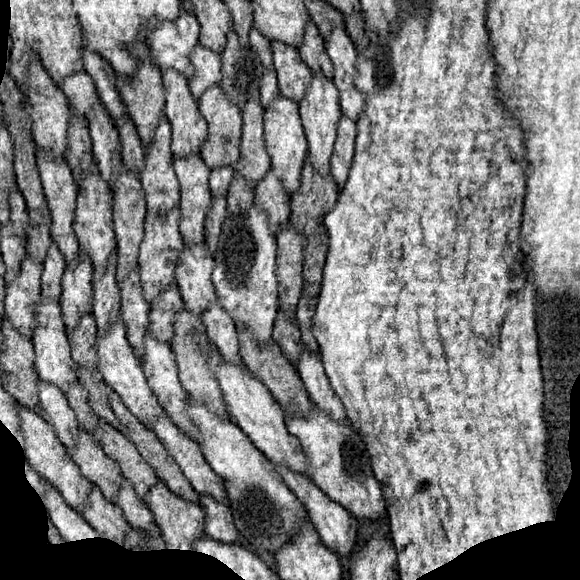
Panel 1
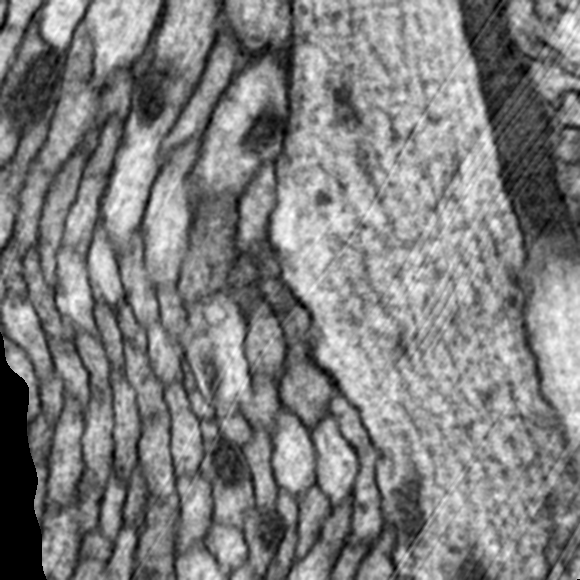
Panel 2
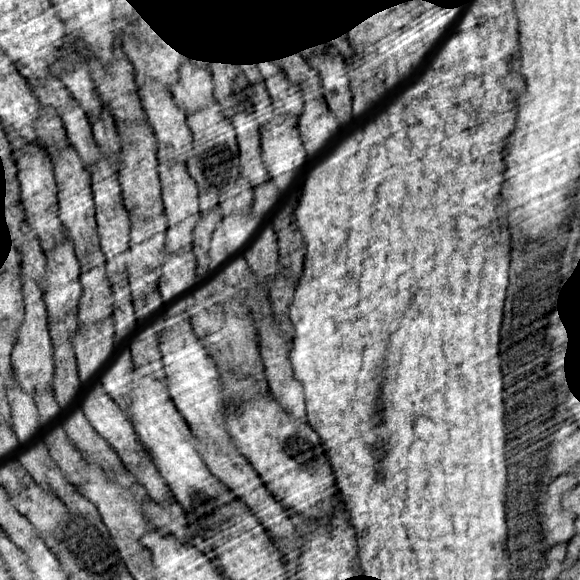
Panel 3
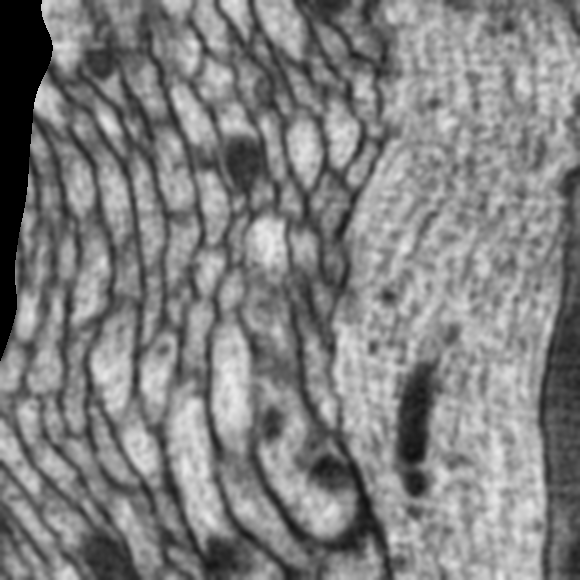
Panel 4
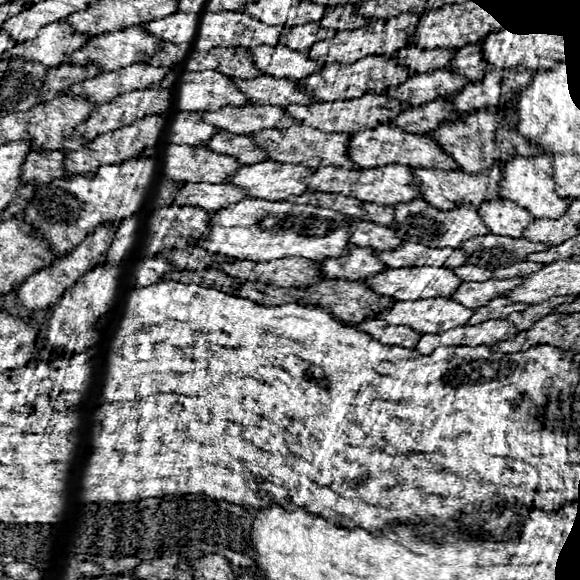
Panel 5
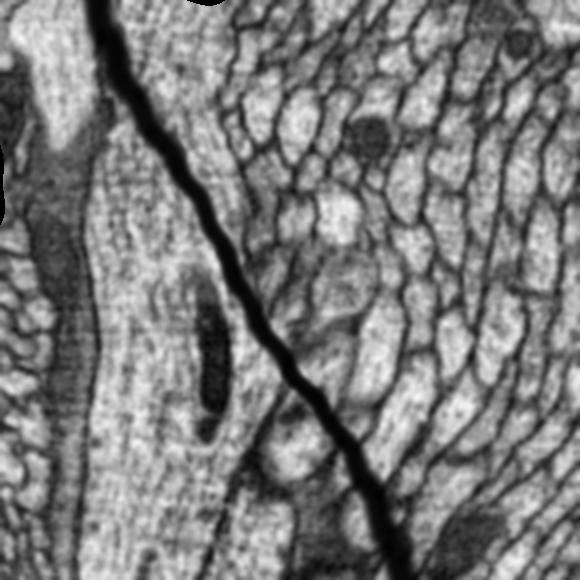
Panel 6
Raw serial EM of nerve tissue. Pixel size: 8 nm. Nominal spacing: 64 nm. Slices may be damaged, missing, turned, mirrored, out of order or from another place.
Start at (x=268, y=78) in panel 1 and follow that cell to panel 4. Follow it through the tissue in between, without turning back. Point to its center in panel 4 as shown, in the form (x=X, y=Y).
(x=283, y=97)

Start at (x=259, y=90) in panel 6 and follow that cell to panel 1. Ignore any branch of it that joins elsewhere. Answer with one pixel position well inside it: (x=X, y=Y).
(x=320, y=114)

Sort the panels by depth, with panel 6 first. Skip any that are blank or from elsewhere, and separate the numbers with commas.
6, 4, 3, 2, 5, 1

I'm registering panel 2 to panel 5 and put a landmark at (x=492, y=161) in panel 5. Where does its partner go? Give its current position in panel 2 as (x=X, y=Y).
(x=175, y=538)

